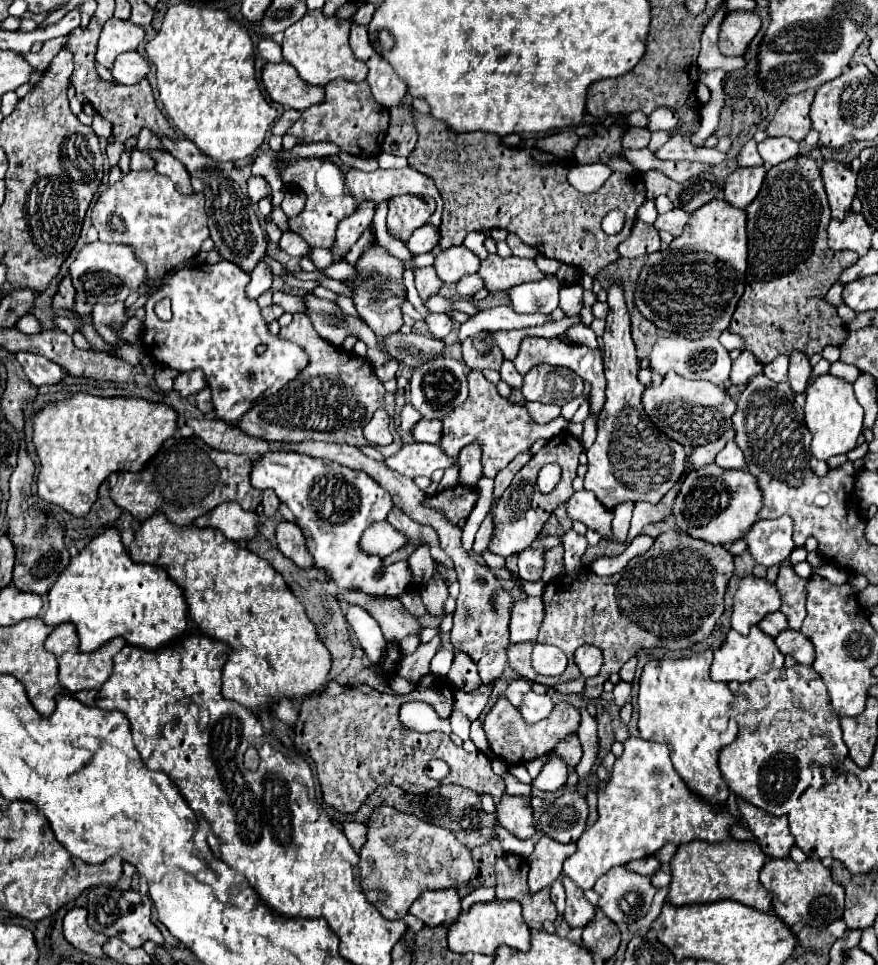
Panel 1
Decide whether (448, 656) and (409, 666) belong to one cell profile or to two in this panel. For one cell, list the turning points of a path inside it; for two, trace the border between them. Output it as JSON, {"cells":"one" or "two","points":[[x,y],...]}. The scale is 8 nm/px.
{"cells":"two","points":[[431,674],[430,662],[432,658],[435,656],[435,654],[438,652],[438,650],[441,648]]}

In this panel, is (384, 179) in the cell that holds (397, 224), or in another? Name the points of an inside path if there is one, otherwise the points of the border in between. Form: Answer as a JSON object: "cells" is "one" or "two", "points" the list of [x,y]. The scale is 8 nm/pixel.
{"cells":"two","points":[[388,201],[401,195],[422,195],[433,198],[436,203],[436,209],[428,223]]}

